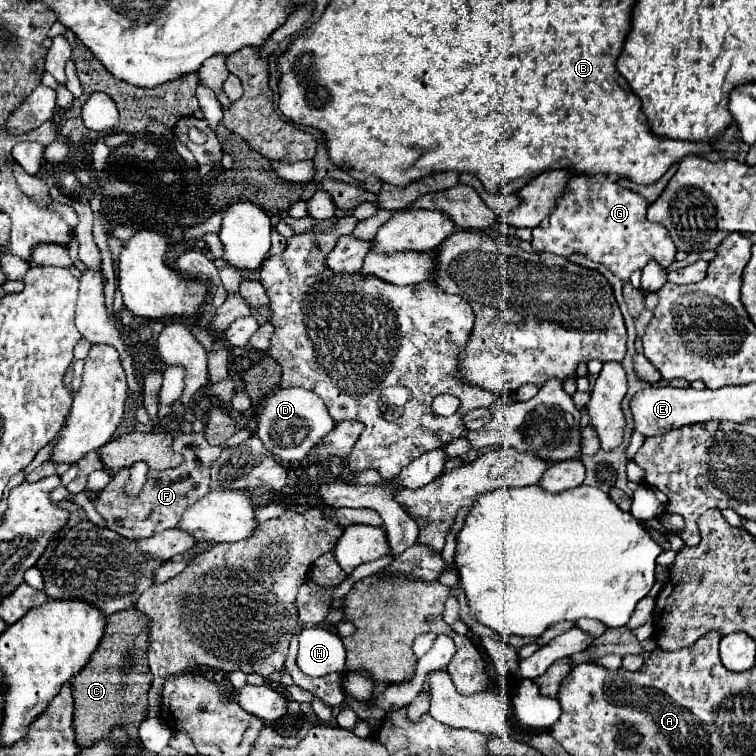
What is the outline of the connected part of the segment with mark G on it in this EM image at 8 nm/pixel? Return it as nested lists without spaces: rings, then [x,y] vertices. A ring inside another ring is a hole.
[[[575,174],[573,178],[569,178],[561,198],[557,200],[555,210],[533,230],[531,246],[537,252],[551,252],[551,254],[557,254],[563,258],[569,258],[571,254],[581,254],[593,262],[607,266],[619,280],[627,282],[635,270],[643,270],[645,264],[651,260],[655,260],[659,266],[669,266],[675,260],[677,248],[673,246],[669,232],[665,230],[665,226],[649,222],[645,218],[647,206],[649,204],[643,196],[619,186],[617,182],[609,180],[603,174],[595,174],[595,176],[585,176],[585,174],[577,176]]]

